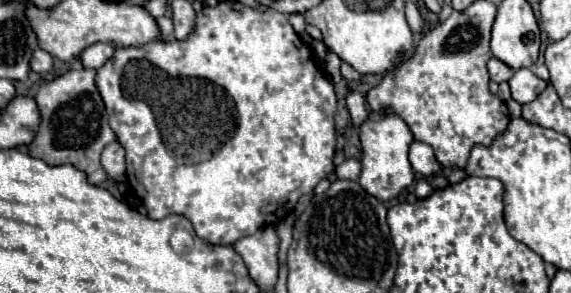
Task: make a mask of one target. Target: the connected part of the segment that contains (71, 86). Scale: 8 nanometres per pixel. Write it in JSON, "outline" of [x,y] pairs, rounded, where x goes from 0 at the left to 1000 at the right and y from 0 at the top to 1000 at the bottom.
{"outline":[[[154,235],[119,242],[95,276],[70,290],[60,331],[70,372],[70,433],[56,488],[49,488],[49,522],[84,563],[130,563],[151,590],[154,625],[179,631],[186,597],[175,570],[175,522],[189,488],[203,481],[203,461],[189,427],[189,386],[168,304],[165,263],[168,242]]]}

